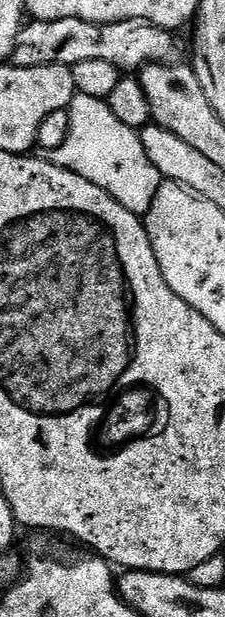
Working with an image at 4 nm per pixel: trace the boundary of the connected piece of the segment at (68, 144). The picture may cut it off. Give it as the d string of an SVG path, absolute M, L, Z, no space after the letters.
M76 93L67 115L69 135L65 135L65 143L53 151L55 164L104 189L109 196L117 199L117 203L121 203L121 207L125 207L125 211L146 215L153 203L153 195L157 195L165 179L157 167L149 163L139 133L125 127L113 111L109 111L106 100L101 97Z

